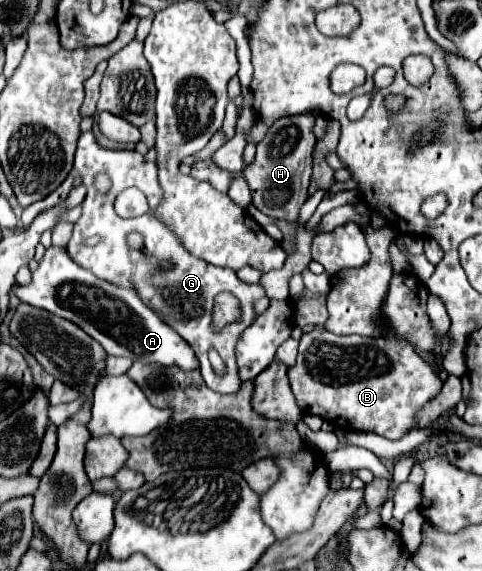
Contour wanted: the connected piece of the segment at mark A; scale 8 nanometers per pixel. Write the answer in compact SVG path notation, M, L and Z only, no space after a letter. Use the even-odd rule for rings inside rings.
M48 247L38 269L32 273L32 283L18 287L16 295L28 305L74 321L92 339L96 339L108 355L130 357L132 361L158 363L164 367L176 365L184 371L198 369L198 359L192 347L148 305L144 305L140 297L132 293L132 289L114 287L108 281L94 277L90 271L74 265L74 261L66 257L66 249Z

